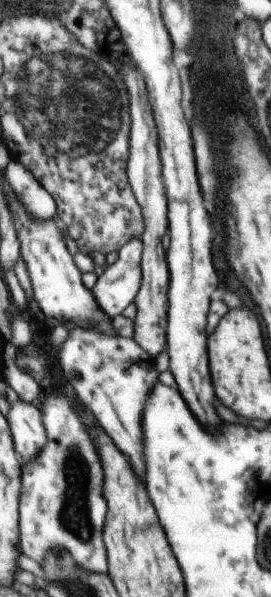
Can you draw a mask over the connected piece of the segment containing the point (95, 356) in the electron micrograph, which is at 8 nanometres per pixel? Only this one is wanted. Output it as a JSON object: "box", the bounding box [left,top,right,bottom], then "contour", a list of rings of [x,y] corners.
{"box":[57,325,159,478],"contour":[[[68,325],[67,339],[62,343],[57,363],[74,386],[87,410],[95,414],[98,423],[113,438],[115,444],[132,462],[136,473],[146,478],[146,448],[143,413],[150,392],[159,380],[155,357],[151,356],[135,338],[117,334],[103,334]]]}

